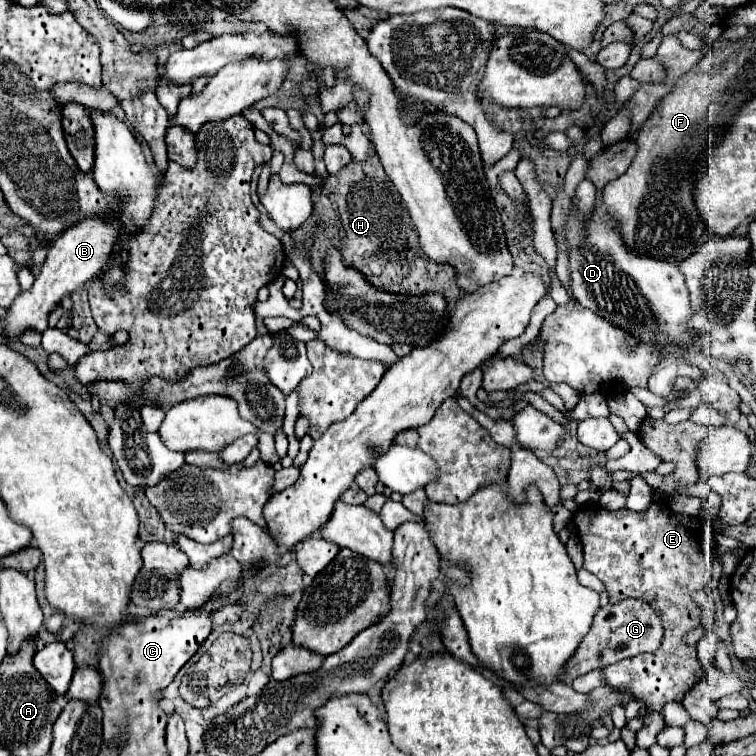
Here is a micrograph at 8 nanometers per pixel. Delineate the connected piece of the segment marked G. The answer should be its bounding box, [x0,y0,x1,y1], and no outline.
[562,599,662,683]

